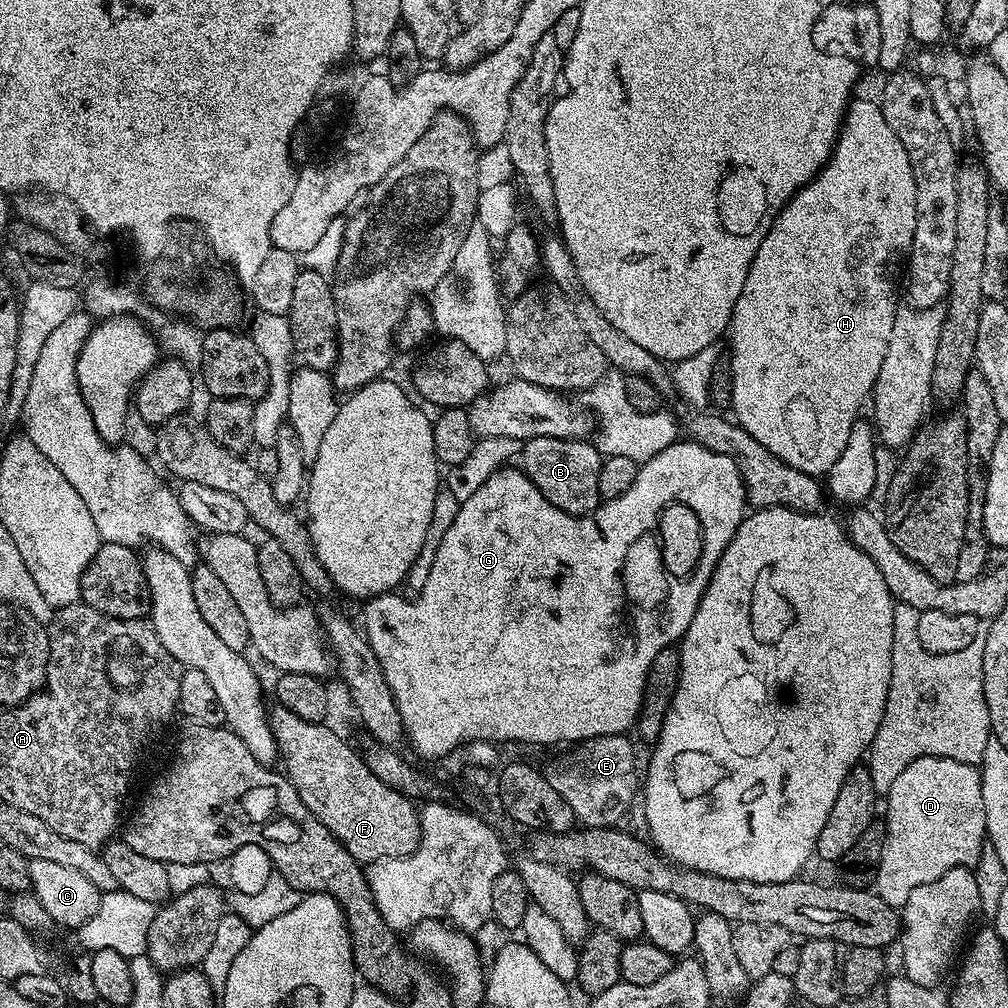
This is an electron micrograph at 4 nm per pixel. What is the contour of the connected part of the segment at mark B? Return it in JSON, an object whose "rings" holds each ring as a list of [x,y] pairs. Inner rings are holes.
{"rings":[[[530,438],[523,441],[520,456],[524,459],[522,470],[542,490],[542,494],[558,510],[571,516],[585,516],[600,507],[598,470],[602,453],[595,443],[570,438]]]}

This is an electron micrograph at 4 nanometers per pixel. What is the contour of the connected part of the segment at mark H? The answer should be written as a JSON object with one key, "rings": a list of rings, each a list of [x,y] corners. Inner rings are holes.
{"rings":[[[853,99],[844,114],[840,136],[836,139],[832,156],[824,163],[824,169],[805,188],[798,189],[792,195],[783,210],[774,218],[766,238],[762,238],[762,246],[758,246],[758,254],[754,254],[754,262],[746,274],[746,286],[742,286],[742,294],[738,294],[738,302],[734,306],[734,314],[726,333],[727,339],[732,339],[731,415],[735,423],[744,428],[746,434],[750,434],[750,438],[762,442],[762,446],[766,446],[770,454],[794,466],[794,470],[802,470],[817,478],[823,477],[834,466],[834,462],[838,462],[842,450],[846,450],[850,430],[861,415],[860,407],[863,404],[865,407],[866,401],[871,397],[872,387],[876,385],[878,378],[878,370],[882,370],[882,358],[886,358],[886,346],[890,346],[890,330],[894,330],[894,318],[898,307],[896,275],[899,272],[901,275],[902,265],[914,242],[915,221],[914,170],[910,170],[906,146],[902,146],[902,142],[898,142],[898,134],[890,130],[890,122],[886,122],[875,99]]]}

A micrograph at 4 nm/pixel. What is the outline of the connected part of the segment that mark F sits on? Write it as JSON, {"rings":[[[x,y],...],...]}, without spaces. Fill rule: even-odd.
{"rings":[[[279,706],[269,711],[268,721],[282,764],[284,760],[283,771],[294,790],[298,790],[298,798],[302,798],[306,810],[310,810],[310,814],[314,814],[314,818],[318,818],[318,822],[322,822],[322,826],[326,826],[326,830],[330,830],[330,834],[346,846],[355,860],[399,860],[412,855],[420,845],[420,814],[409,797],[379,780],[368,768],[363,755],[359,751],[356,753],[334,729],[328,728],[327,723],[306,722],[306,718],[298,718],[298,714],[290,714],[290,710]]]}

